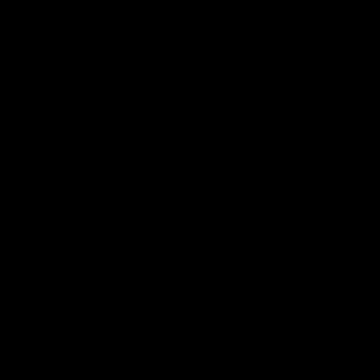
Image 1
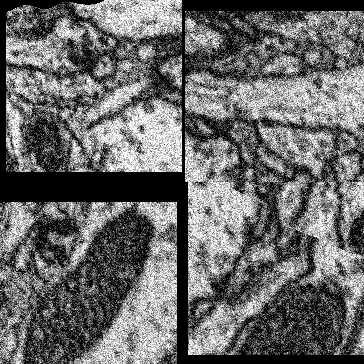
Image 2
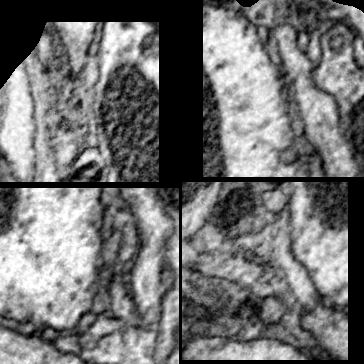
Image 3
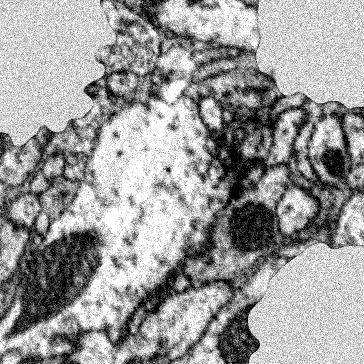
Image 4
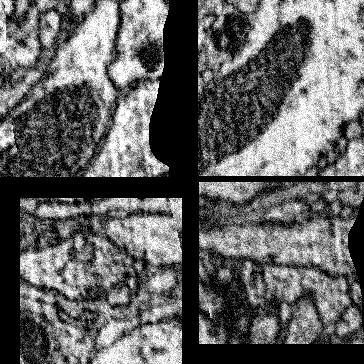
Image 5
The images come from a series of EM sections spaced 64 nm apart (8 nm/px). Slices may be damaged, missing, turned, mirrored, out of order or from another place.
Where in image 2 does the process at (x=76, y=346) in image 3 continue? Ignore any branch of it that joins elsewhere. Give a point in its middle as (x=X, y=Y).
(x=245, y=135)

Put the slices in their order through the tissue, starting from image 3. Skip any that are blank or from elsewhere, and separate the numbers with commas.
3, 2, 5, 4

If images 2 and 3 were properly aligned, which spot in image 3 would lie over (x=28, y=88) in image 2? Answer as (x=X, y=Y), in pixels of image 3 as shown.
(x=217, y=256)

